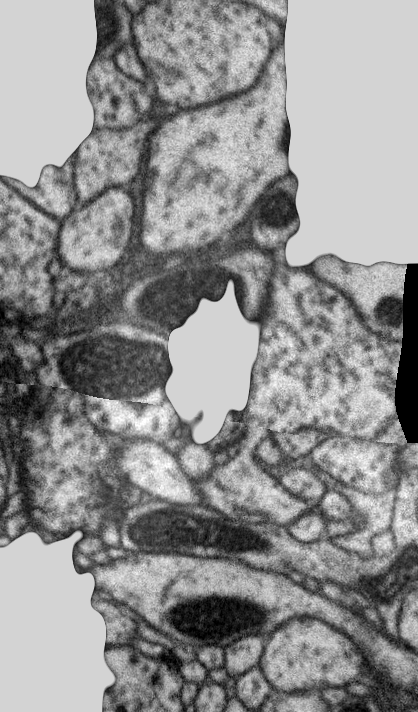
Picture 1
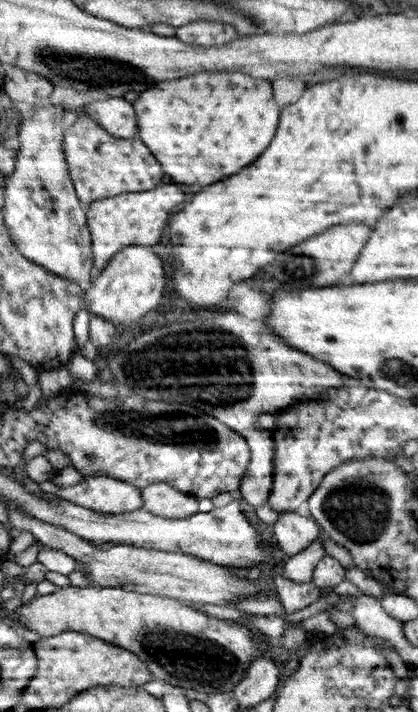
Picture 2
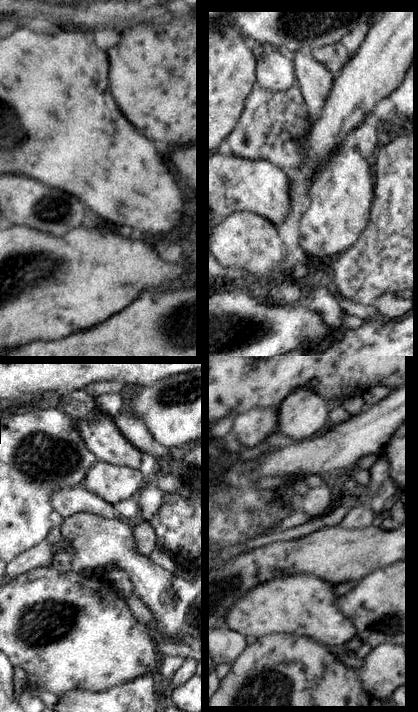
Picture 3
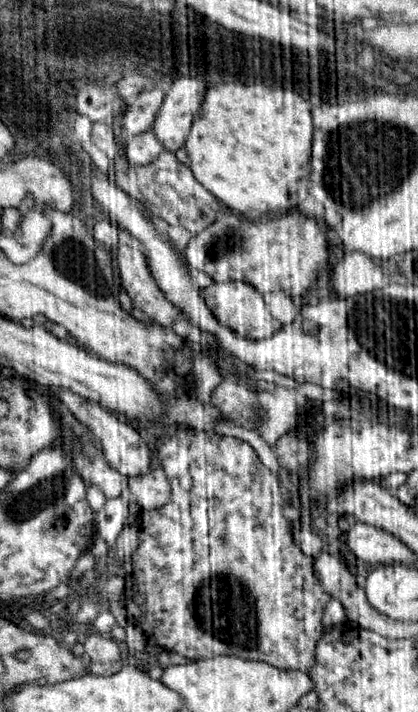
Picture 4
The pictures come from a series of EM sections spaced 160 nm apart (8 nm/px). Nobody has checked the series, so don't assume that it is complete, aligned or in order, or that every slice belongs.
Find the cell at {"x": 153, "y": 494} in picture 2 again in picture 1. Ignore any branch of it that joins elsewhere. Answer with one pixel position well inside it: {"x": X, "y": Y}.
{"x": 196, "y": 460}

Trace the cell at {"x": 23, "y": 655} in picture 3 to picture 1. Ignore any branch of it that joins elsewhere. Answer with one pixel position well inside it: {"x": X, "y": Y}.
{"x": 306, "y": 653}

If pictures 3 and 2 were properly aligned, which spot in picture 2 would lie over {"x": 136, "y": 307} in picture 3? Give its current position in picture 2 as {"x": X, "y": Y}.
{"x": 250, "y": 348}

